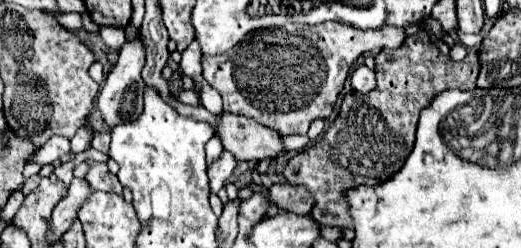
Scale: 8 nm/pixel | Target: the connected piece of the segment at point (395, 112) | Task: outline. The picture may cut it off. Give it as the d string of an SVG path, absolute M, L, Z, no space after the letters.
M419 30L417 34L405 38L403 46L397 50L381 50L375 56L375 74L377 88L367 96L357 92L345 94L339 116L321 142L295 154L283 170L287 182L303 184L315 196L317 204L311 216L323 226L353 230L353 218L349 214L345 192L361 184L377 186L393 178L413 150L419 112L447 88L475 90L479 58L477 52L471 50L463 62L453 62L435 48L423 30Z

